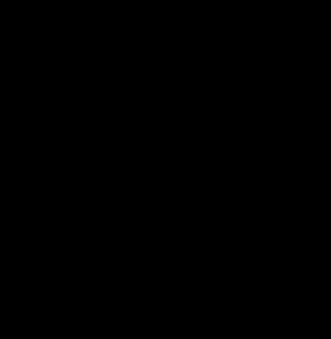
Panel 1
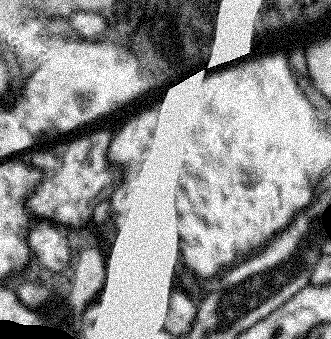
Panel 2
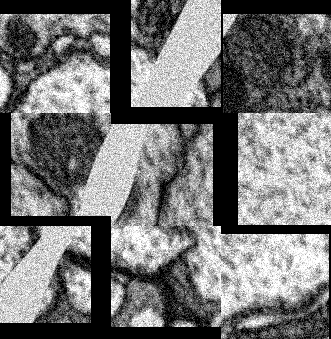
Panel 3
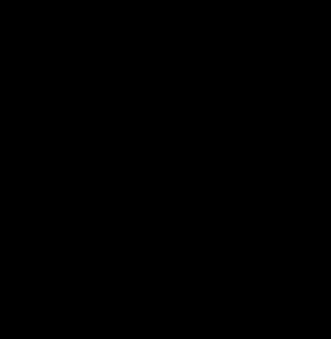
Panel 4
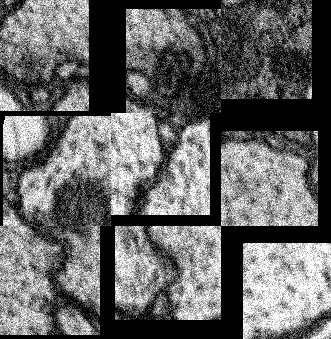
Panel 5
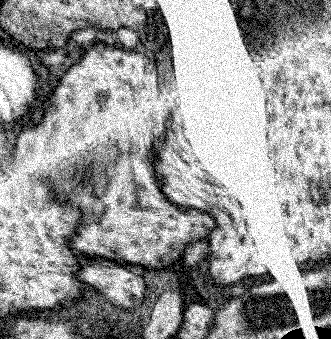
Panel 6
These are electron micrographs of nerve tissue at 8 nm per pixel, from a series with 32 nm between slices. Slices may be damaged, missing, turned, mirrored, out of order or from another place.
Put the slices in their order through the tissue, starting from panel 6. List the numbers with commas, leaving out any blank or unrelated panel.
6, 2, 5, 3

